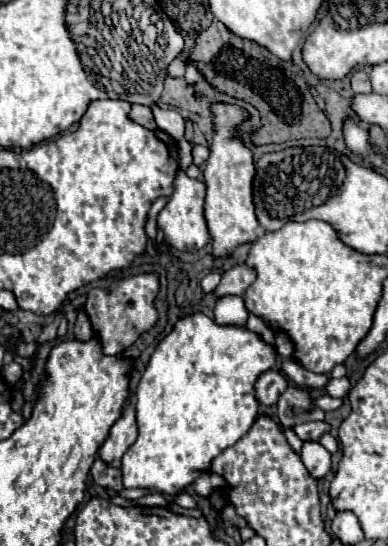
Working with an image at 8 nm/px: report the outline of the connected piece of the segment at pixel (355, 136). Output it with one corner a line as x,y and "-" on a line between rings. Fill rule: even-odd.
344,117
344,139
346,139
346,147
352,153
366,153
366,151
370,151
368,131
362,129
360,125
356,125
350,117

